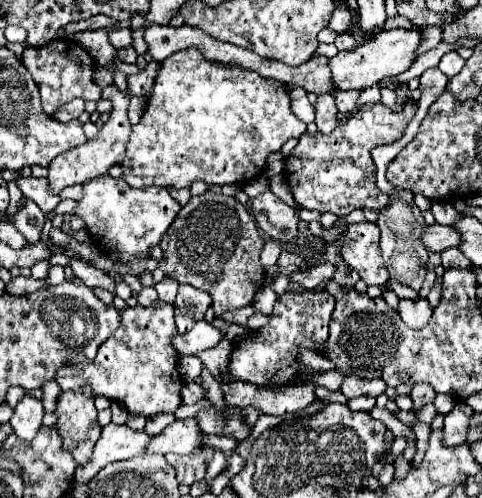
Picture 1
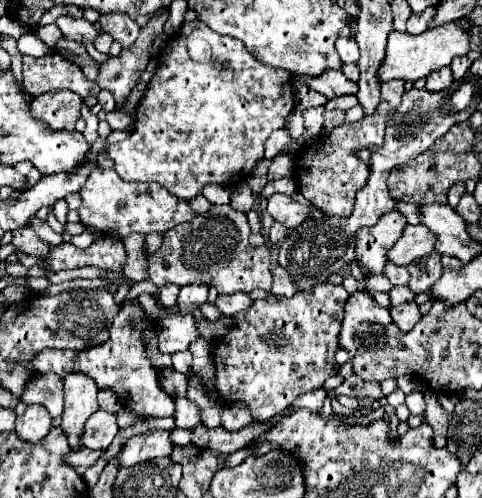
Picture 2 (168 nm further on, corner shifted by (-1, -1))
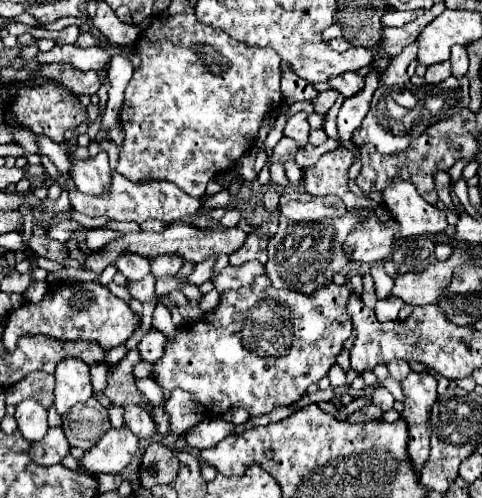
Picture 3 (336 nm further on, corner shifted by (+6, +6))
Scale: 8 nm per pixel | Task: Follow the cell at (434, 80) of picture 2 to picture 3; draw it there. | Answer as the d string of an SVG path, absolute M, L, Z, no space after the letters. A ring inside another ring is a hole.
M440 62L440 64L432 64L428 66L424 80L428 84L440 84L450 76L450 62Z

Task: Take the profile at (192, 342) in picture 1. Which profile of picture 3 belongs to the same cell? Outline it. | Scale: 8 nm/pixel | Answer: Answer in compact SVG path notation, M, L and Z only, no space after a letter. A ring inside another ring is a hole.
M152 328L152 330L148 330L148 334L138 344L138 350L140 350L144 360L156 362L164 354L164 346L166 346L166 336L160 330Z

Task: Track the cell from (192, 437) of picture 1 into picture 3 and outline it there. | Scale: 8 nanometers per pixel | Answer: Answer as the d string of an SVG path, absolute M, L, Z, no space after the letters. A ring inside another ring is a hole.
M110 428L80 460L90 474L118 474L138 452L138 438L126 428Z

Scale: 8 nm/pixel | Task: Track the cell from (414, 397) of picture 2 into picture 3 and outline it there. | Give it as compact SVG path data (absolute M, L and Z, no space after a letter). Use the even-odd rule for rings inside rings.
M388 378L388 380L382 380L380 384L382 384L384 388L388 388L388 390L392 392L392 396L394 396L396 400L400 400L400 402L404 400L404 390L402 390L402 384L400 384L400 382L396 382L394 378Z

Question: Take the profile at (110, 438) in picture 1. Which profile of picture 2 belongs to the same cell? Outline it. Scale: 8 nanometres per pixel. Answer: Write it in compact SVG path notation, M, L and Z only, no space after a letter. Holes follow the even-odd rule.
M79 447L79 449L73 449L73 451L67 455L65 463L71 465L79 475L83 475L85 469L91 467L101 455L103 455L103 451L91 451L91 449L87 449L87 447Z

